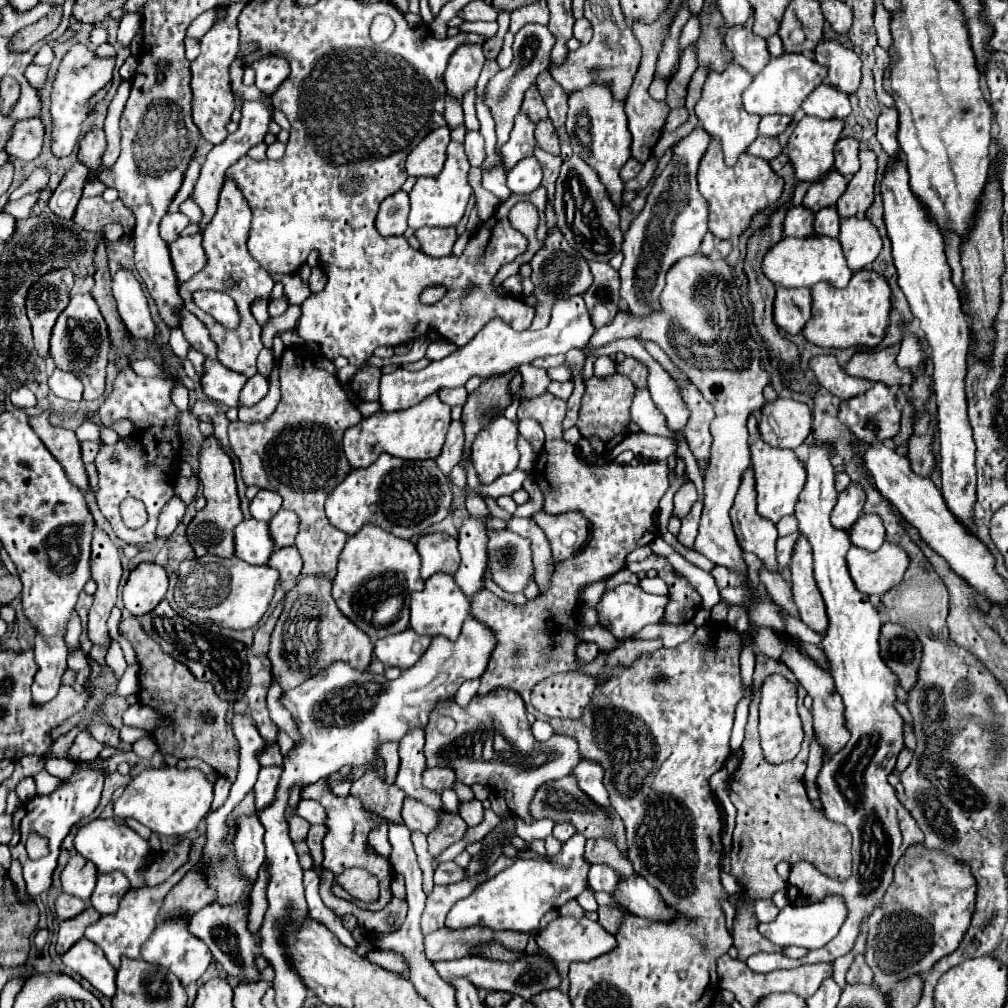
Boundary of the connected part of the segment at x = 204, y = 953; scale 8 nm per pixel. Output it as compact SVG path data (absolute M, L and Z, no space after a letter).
M158 925L156 931L150 935L150 939L142 945L142 959L168 969L182 981L182 985L198 981L212 961L210 949L206 949L206 945L196 937L190 937L186 927L188 925Z

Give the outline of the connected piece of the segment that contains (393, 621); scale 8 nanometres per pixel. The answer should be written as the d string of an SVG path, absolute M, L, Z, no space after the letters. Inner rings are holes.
M370 523L356 535L350 535L338 561L338 573L334 577L332 597L338 609L372 641L408 629L410 619L410 593L422 591L420 579L420 555L416 545L408 539L400 539L386 533L382 527Z

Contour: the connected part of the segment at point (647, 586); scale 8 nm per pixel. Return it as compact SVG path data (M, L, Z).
M654 577L654 579L642 579L640 585L642 585L642 589L644 589L646 593L668 595L668 585L666 585L662 579L658 579L658 577Z

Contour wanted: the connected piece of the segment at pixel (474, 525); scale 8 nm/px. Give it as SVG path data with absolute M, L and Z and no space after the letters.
M468 517L462 523L458 543L462 563L452 577L456 585L466 593L466 597L474 601L474 595L484 587L486 575L486 529L482 521L474 521L474 517Z

